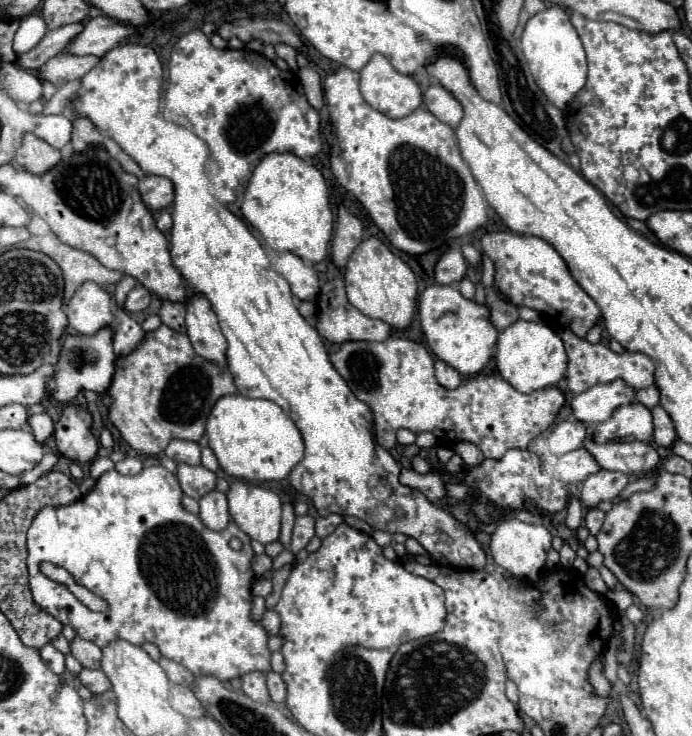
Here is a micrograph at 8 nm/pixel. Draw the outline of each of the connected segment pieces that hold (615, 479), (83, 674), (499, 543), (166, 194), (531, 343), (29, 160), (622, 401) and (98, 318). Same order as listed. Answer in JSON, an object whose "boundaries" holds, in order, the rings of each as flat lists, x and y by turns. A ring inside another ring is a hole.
{"boundaries":[[[600,469,590,475,582,487,582,503,586,507,596,507,600,501,612,501,628,485,628,477,618,471]],[[82,669,80,671,80,681,82,681,82,685,84,687,88,687,94,695,98,695,98,693,104,693,104,691,108,691,112,685,110,685,110,681,108,681,108,677,98,669,98,671,90,671,90,669]],[[510,517,506,521,502,521,498,525,498,529,492,535,490,541,490,553,494,557,494,561,508,569,512,575,526,579,526,581,536,581,544,569,546,563,546,553,550,551,550,531,544,525,532,525,532,523,524,523,516,517]],[[146,175,140,185,138,185,144,203,154,209,166,209,174,201,174,185,166,177,156,177,156,175]],[[518,319,498,335,496,345,496,367,500,375,518,391,532,393,536,389,556,385,568,367,568,357,562,339,544,323]],[[26,133,22,137,22,145,14,155,14,163,26,167,26,171,46,171,46,167,54,167,58,159,60,151,34,133]],[[616,379,614,383,600,383,580,395,574,395,570,407,572,415,584,425,598,425,606,421,616,407,628,405,632,399,634,389,626,387,622,379]],[[84,283,66,305,70,327,80,335,94,335,114,323,110,295,96,283]]]}

